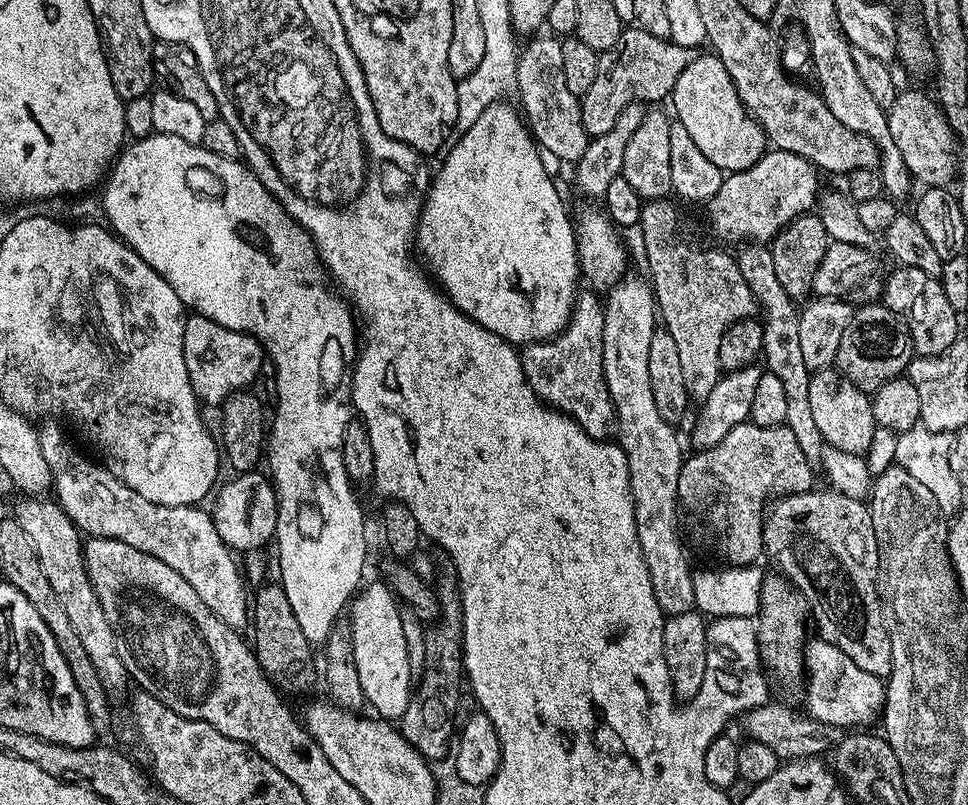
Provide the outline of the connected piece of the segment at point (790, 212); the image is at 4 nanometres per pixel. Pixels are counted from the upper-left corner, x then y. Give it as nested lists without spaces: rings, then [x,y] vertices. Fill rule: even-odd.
[[[769,149],[754,166],[729,173],[717,194],[708,201],[715,234],[726,242],[769,243],[790,221],[807,215],[817,203],[817,169],[793,151]]]

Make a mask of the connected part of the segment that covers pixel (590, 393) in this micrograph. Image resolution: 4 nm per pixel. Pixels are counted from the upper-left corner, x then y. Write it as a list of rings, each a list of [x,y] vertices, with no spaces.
[[[587,291],[577,295],[568,325],[551,340],[527,345],[520,352],[520,361],[539,400],[571,416],[590,438],[608,440],[616,431],[616,411],[604,373],[604,306],[595,291]]]

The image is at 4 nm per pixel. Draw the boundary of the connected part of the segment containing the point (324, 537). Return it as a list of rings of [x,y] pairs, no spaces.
[[[153,132],[150,136],[133,139],[112,161],[110,171],[103,181],[104,196],[102,203],[111,231],[119,236],[128,247],[133,248],[142,258],[142,262],[158,273],[166,282],[170,282],[170,290],[178,294],[185,309],[191,310],[197,316],[205,316],[218,326],[226,326],[235,332],[244,332],[252,336],[270,361],[270,368],[276,371],[276,413],[270,416],[270,431],[266,436],[266,464],[270,479],[276,488],[278,502],[278,522],[274,537],[274,549],[280,555],[280,576],[278,582],[286,590],[286,599],[294,609],[294,618],[298,618],[298,626],[302,626],[302,634],[313,646],[323,645],[330,634],[334,622],[349,607],[350,601],[357,595],[361,587],[360,579],[364,576],[364,559],[368,556],[368,540],[364,537],[364,512],[356,501],[354,485],[346,474],[346,466],[342,458],[342,442],[344,441],[344,426],[353,419],[352,402],[352,370],[358,355],[358,324],[354,319],[353,309],[347,299],[332,296],[330,289],[324,285],[326,272],[316,251],[312,237],[284,211],[279,200],[271,196],[262,186],[260,179],[248,169],[248,165],[239,159],[222,154],[214,154],[199,144],[185,142],[183,138],[174,138],[174,134]]]

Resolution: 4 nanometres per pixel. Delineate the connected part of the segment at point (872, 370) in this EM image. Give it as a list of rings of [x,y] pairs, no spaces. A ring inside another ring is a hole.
[[[876,302],[853,311],[850,323],[842,334],[842,342],[838,345],[835,367],[846,378],[850,378],[854,386],[874,394],[886,382],[903,377],[913,358],[912,339],[904,317],[890,311],[883,302]]]

